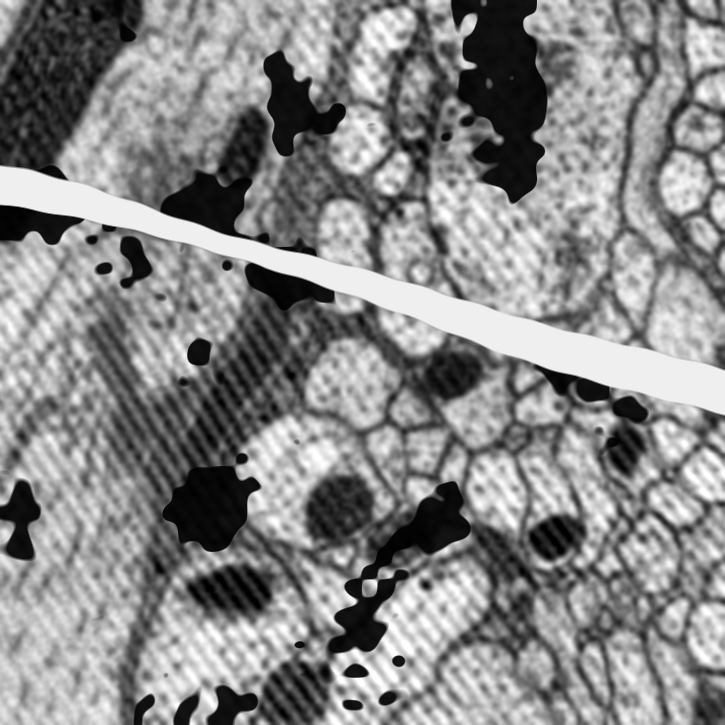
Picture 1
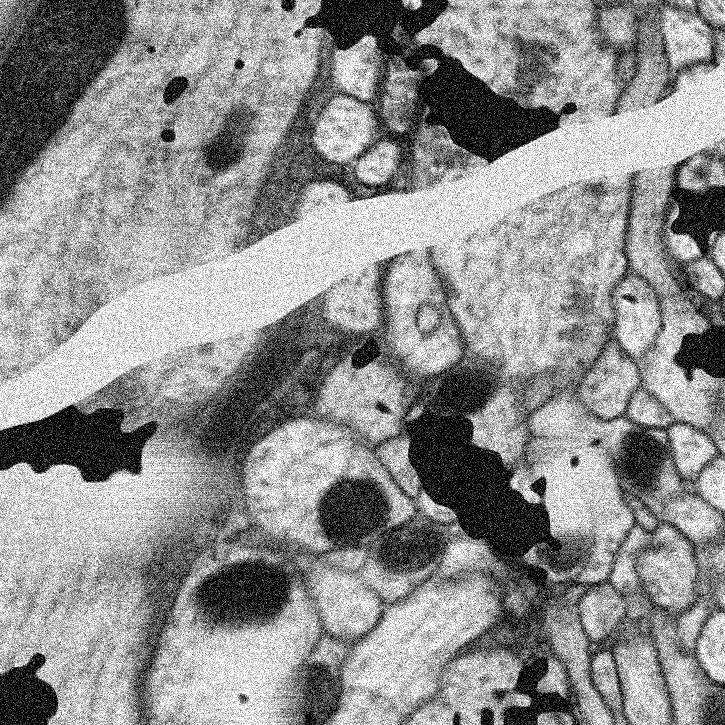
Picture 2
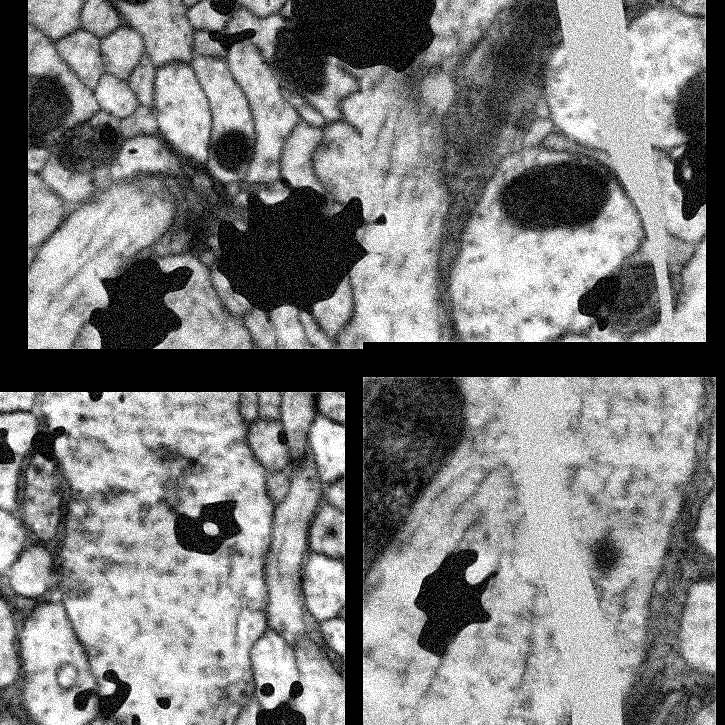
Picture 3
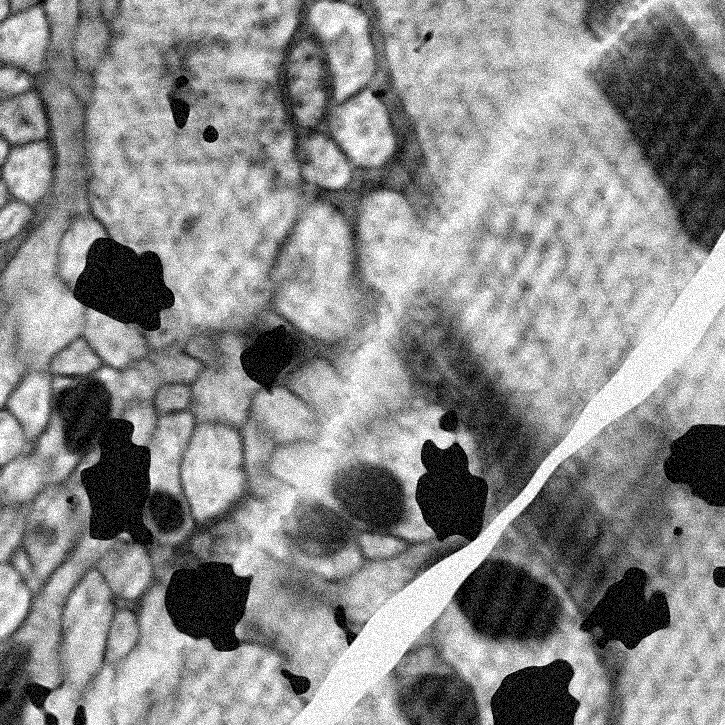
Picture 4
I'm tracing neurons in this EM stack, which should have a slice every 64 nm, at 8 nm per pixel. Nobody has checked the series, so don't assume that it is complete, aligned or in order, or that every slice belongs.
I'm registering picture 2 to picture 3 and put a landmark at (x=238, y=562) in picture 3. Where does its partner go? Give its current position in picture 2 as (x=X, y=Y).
(x=602, y=201)

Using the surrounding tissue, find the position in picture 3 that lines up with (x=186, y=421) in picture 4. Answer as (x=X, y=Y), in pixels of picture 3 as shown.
(x=200, y=68)

